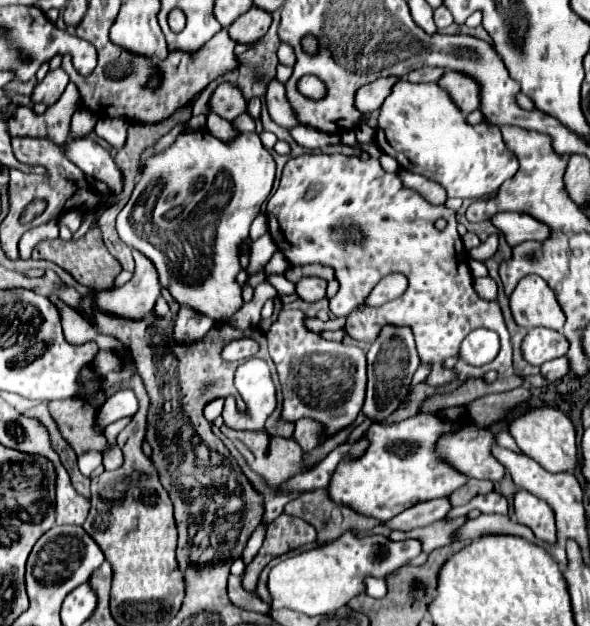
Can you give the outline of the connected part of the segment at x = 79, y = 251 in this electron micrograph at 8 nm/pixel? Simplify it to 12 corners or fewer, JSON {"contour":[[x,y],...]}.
{"contour":[[98,217],[78,241],[42,241],[34,259],[64,267],[92,295],[114,289],[122,271],[102,241]]}

